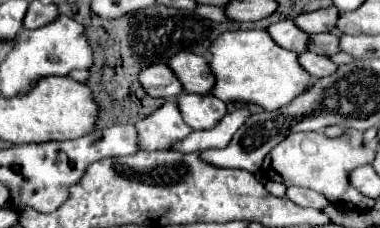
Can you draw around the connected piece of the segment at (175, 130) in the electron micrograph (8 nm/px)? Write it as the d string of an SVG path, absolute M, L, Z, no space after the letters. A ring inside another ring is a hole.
M167 99L155 113L135 123L141 137L141 149L157 151L169 149L171 143L187 137L191 127L183 121L175 99Z

